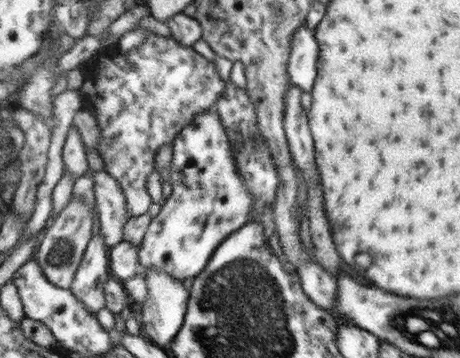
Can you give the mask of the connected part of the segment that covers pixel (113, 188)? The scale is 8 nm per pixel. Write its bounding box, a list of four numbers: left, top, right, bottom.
[93,171,129,246]

